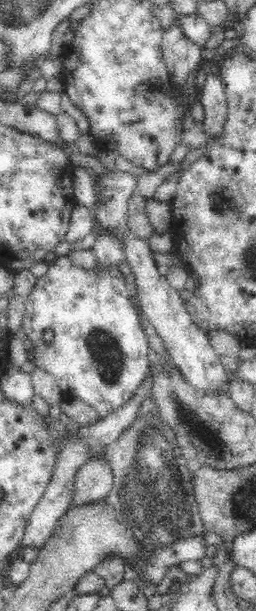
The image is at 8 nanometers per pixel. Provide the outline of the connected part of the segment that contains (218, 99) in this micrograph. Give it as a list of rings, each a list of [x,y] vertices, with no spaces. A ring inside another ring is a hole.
[[[206,72],[204,85],[198,92],[198,101],[204,107],[202,131],[207,133],[218,129],[222,125],[222,117],[226,115],[226,108],[223,107],[226,96],[223,95],[222,80],[219,75]]]

